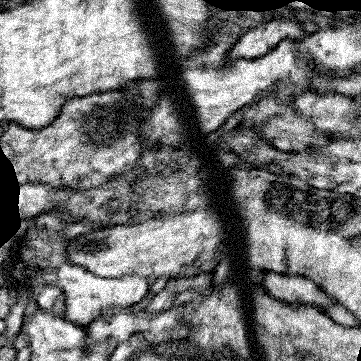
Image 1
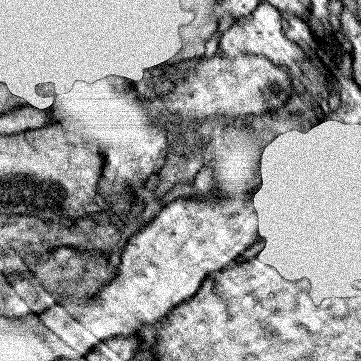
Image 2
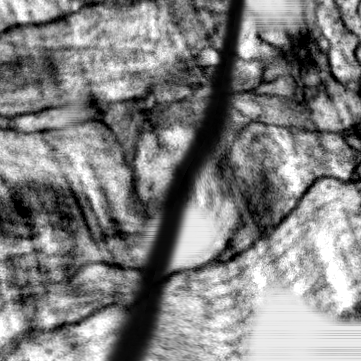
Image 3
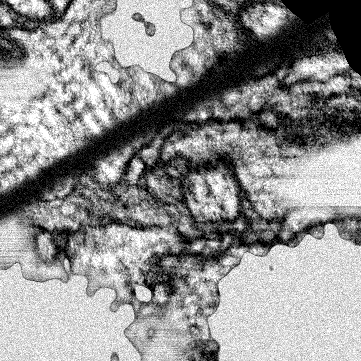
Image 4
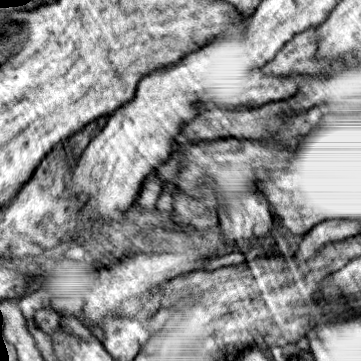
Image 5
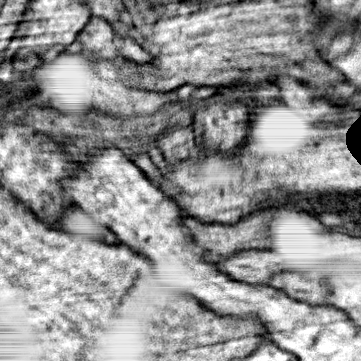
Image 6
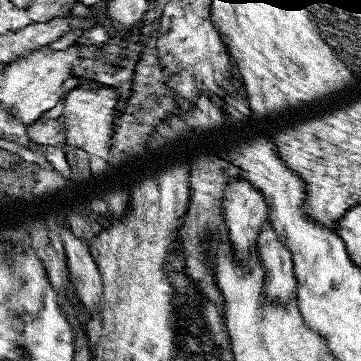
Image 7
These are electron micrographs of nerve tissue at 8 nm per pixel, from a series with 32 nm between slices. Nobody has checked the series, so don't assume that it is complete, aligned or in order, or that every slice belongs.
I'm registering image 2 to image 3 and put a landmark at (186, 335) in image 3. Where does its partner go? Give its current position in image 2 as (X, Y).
(216, 342)

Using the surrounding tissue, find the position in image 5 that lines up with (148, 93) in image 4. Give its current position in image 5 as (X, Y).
(125, 62)

